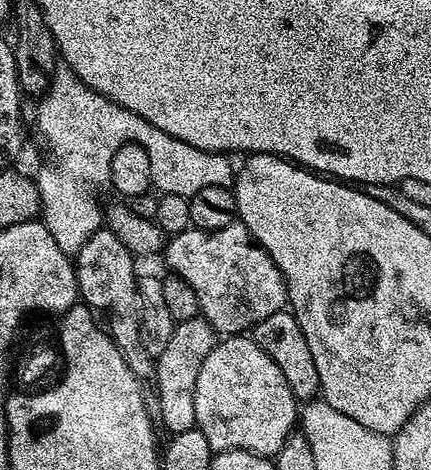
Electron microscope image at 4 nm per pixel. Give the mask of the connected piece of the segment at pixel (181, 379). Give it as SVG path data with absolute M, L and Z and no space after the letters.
M196 317L192 320L175 322L172 337L164 347L164 352L156 359L156 385L160 400L160 426L173 436L188 432L197 427L196 420L196 376L200 376L200 364L204 356L212 352L216 345L216 331L207 318Z

